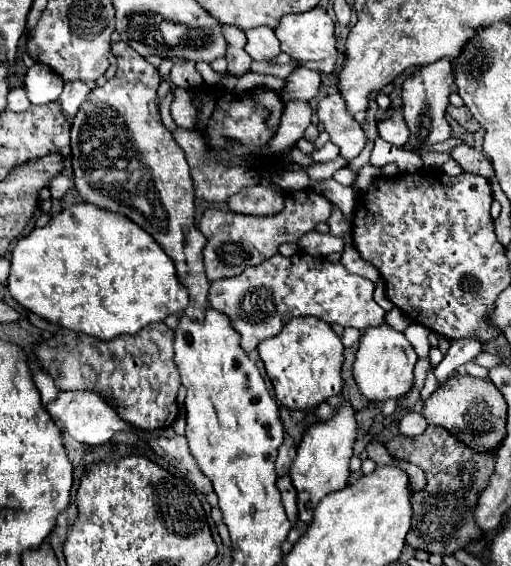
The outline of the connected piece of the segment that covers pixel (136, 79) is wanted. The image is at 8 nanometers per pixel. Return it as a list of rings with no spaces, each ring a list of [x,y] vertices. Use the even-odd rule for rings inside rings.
[[[126,43],[112,45],[114,55],[118,57],[118,71],[102,87],[92,89],[88,99],[82,103],[80,111],[72,123],[72,169],[74,169],[74,187],[86,203],[102,207],[106,211],[120,213],[132,219],[138,227],[148,231],[174,261],[178,279],[190,295],[186,315],[202,321],[202,309],[208,307],[208,279],[202,265],[202,249],[206,237],[194,227],[194,187],[188,171],[184,151],[174,141],[172,133],[162,125],[158,111],[156,89],[160,85],[160,75],[154,65],[150,65],[142,55],[138,55]]]

